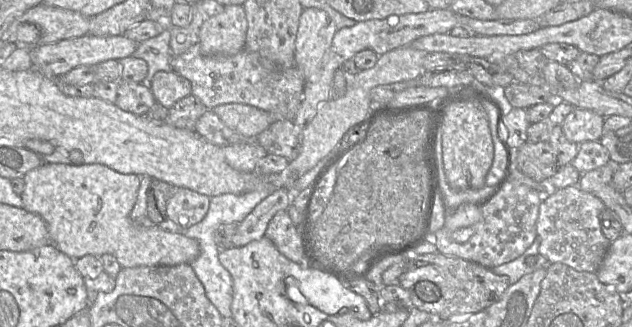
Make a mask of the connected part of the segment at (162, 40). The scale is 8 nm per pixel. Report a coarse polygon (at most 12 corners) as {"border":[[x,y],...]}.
{"border":[[171,26],[138,43],[132,57],[147,62],[142,84],[151,88],[158,71],[170,65]]}

